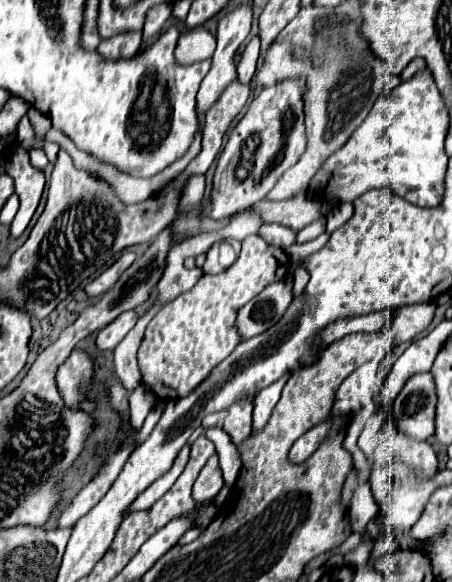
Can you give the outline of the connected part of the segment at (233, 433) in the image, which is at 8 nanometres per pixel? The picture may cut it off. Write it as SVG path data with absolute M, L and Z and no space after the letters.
M243 398L231 404L229 408L217 412L217 416L205 416L203 428L223 428L233 444L243 442L251 434L251 424L253 424L253 398Z

